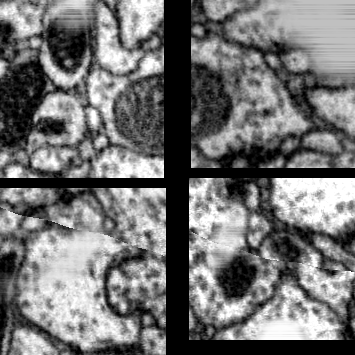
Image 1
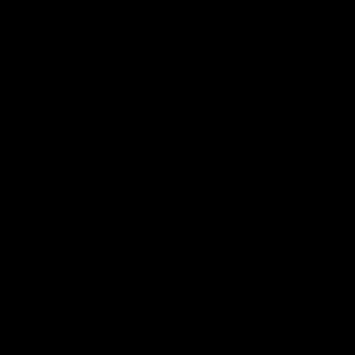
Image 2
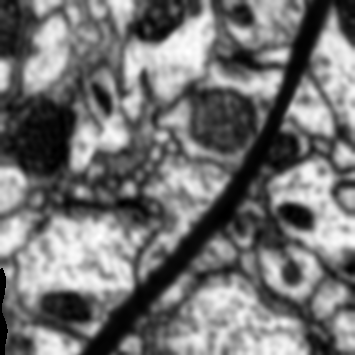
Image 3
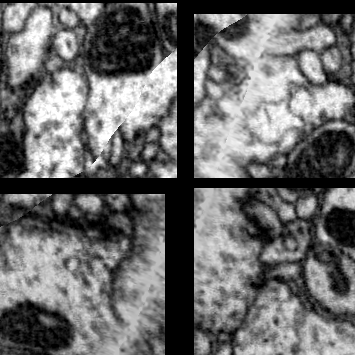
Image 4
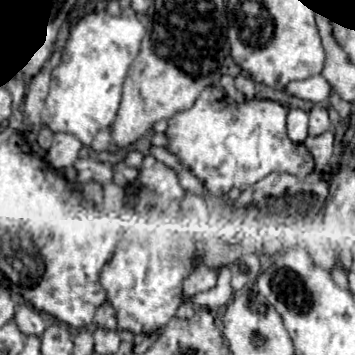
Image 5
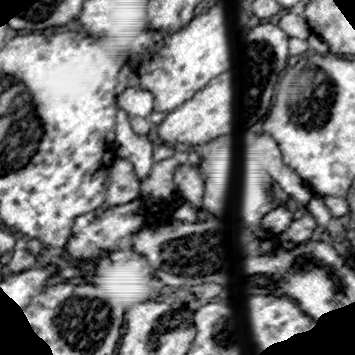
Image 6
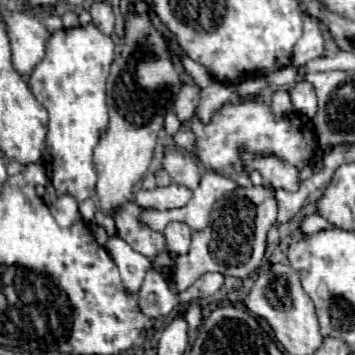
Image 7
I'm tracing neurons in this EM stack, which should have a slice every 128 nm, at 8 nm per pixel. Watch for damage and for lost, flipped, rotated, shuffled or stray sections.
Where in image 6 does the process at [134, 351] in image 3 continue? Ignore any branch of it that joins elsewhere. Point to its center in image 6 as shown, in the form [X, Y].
[3, 242]

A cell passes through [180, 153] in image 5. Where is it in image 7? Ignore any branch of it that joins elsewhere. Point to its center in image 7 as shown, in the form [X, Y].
[248, 125]

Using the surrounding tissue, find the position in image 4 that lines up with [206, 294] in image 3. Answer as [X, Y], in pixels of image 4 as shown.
[260, 306]

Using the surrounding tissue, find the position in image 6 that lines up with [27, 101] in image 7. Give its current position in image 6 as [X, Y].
[189, 11]

